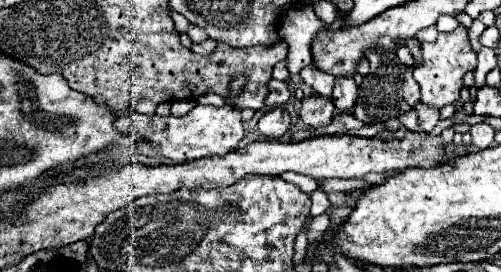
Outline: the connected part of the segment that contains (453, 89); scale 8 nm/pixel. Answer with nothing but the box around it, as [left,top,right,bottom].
[413,24,477,108]

